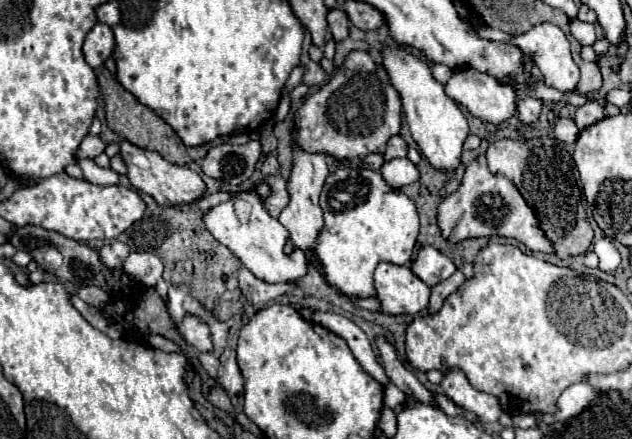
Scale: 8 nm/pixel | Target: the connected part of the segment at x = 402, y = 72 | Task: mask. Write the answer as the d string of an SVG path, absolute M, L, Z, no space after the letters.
M385 48L383 66L389 74L391 84L401 96L405 120L409 124L413 140L419 144L423 158L431 164L431 168L439 172L453 172L461 164L463 142L469 136L469 126L461 108L445 94L445 88L431 76L429 64L421 62L413 54L401 48Z

